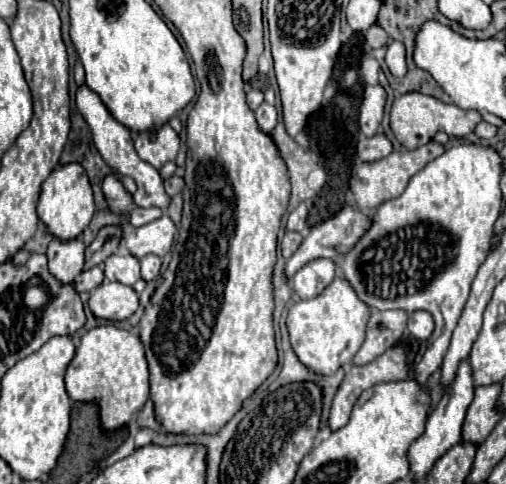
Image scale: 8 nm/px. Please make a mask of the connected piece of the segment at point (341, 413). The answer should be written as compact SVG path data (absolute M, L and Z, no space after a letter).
M400 342L398 346L392 346L390 350L386 350L374 362L368 362L364 366L352 366L346 372L342 386L338 388L338 392L334 396L334 404L332 404L330 420L328 420L330 428L338 430L348 422L354 402L358 400L358 396L364 390L368 390L370 386L380 384L380 382L404 380L410 374L412 374L412 366L406 358L404 342Z

